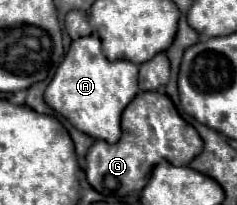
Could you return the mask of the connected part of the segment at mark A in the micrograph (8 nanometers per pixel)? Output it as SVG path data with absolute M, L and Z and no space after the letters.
M90 34L70 44L62 64L58 66L52 82L44 92L44 100L74 128L82 130L84 134L90 134L96 140L106 140L114 144L122 134L120 128L122 110L136 96L136 92L138 92L138 66L126 60L108 62L100 50L100 38L96 34Z

